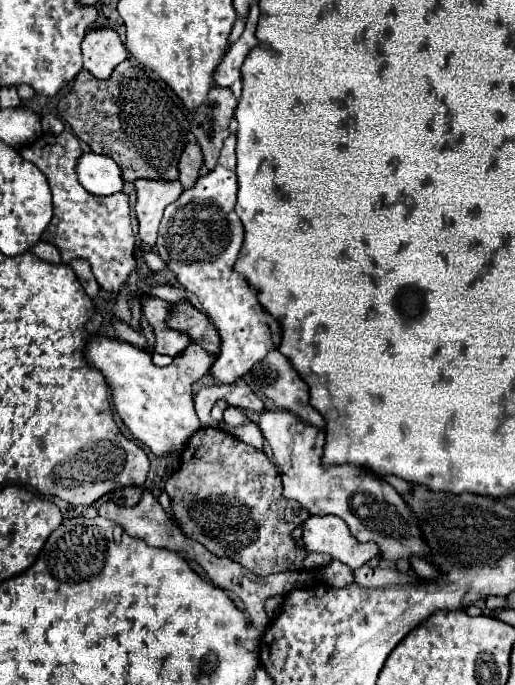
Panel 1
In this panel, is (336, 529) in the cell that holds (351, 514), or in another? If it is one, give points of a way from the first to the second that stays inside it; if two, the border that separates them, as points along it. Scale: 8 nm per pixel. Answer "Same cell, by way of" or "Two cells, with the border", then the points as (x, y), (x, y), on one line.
Two cells, with the border (311, 515), (339, 516), (348, 525), (354, 538), (362, 542), (375, 542), (380, 547), (380, 557)

